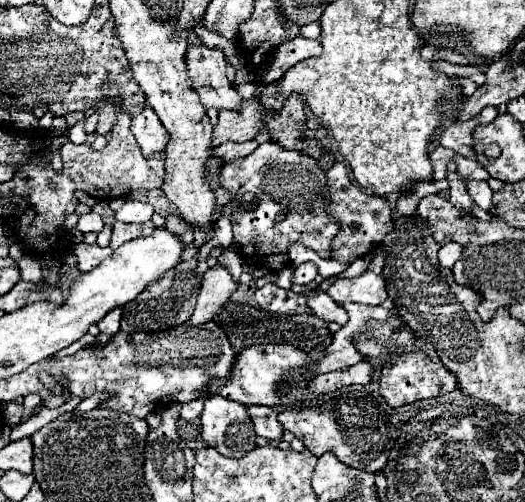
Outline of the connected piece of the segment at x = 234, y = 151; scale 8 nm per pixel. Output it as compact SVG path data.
M248 140L248 142L242 142L242 144L236 144L236 142L226 142L226 144L220 144L218 148L214 148L212 156L216 158L222 158L222 160L238 160L238 158L244 158L248 154L252 154L256 150L258 142L256 140Z

